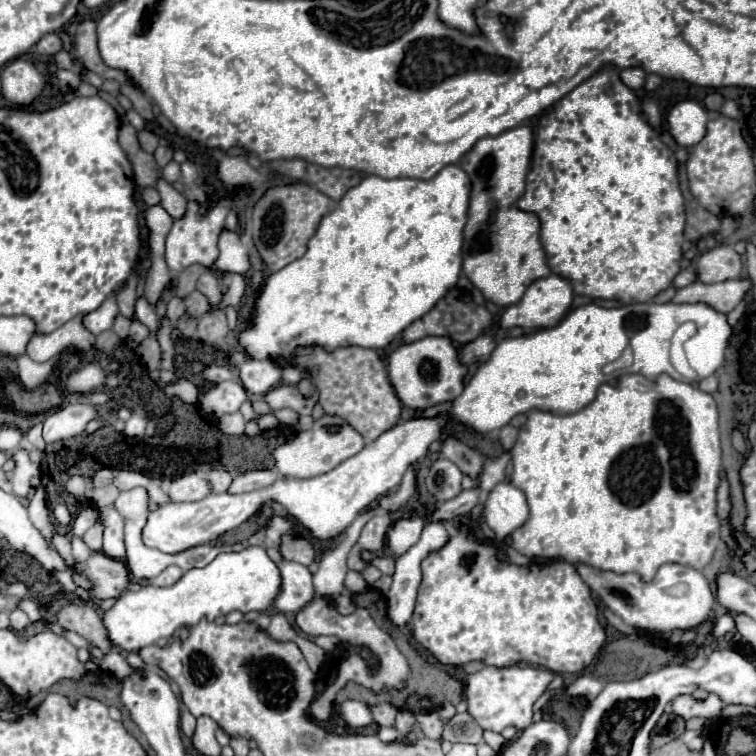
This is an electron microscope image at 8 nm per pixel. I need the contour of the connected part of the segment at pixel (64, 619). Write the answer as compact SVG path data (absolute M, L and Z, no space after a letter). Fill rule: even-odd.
M89 604L63 606L57 612L57 620L65 630L73 630L81 634L85 640L89 640L91 644L95 644L97 648L101 648L103 654L109 654L109 650L113 648L107 628L103 626L101 616L93 604L91 606Z

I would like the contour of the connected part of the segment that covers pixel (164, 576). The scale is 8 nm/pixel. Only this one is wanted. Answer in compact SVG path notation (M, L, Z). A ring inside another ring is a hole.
M169 566L169 568L163 570L157 578L153 578L151 584L155 584L155 586L171 586L171 584L175 584L181 576L183 576L183 570L181 570L179 566Z

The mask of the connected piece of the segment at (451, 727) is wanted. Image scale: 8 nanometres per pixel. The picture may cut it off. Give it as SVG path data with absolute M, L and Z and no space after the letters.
M463 712L445 722L445 732L443 732L441 742L445 742L445 740L451 744L455 744L455 742L479 744L483 740L483 730L481 730L481 726L477 726L477 722L473 720L473 716L469 712Z

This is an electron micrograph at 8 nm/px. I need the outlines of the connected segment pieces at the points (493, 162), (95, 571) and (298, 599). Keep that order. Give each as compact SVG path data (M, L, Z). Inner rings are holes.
M523 124L505 130L499 136L477 140L459 162L473 184L469 220L465 226L463 272L473 286L497 306L517 304L531 282L551 274L539 240L539 216L517 206L525 192L525 176L529 170L531 152L533 128Z
M95 552L87 562L77 564L77 570L85 572L93 580L93 590L89 594L97 600L119 596L131 582L127 566L121 560L113 560L101 552Z
M279 562L277 564L283 576L281 594L277 596L277 602L273 604L279 612L299 612L305 604L309 604L315 598L315 586L313 586L313 574L307 566L297 562Z

